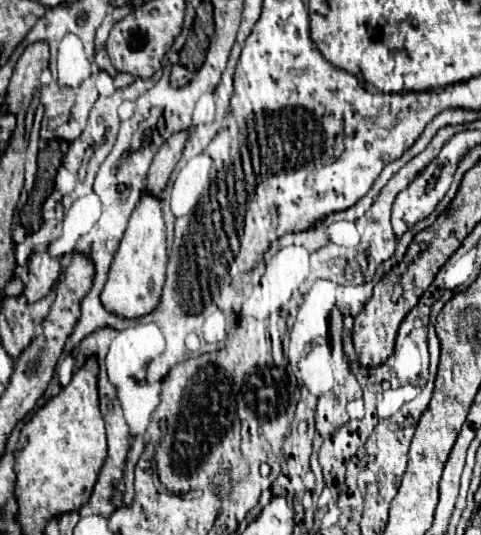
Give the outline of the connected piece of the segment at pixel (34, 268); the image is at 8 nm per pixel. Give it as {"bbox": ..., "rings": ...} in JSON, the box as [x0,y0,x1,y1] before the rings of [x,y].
{"bbox":[24,251,62,303],"rings":[[[34,251],[28,263],[28,283],[24,289],[24,299],[36,303],[46,297],[54,283],[62,275],[62,259],[52,257],[48,251]]]}

